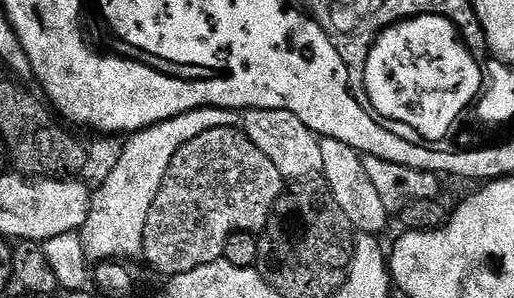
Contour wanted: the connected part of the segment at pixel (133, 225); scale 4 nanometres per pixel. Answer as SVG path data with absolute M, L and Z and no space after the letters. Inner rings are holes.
M194 109L190 113L174 117L170 121L159 122L148 129L131 135L118 160L107 171L108 175L98 190L89 197L86 220L78 233L84 246L84 254L90 264L99 264L107 260L139 259L143 255L146 220L149 219L150 207L158 194L170 161L184 147L203 132L214 128L243 125L243 113L237 110Z

